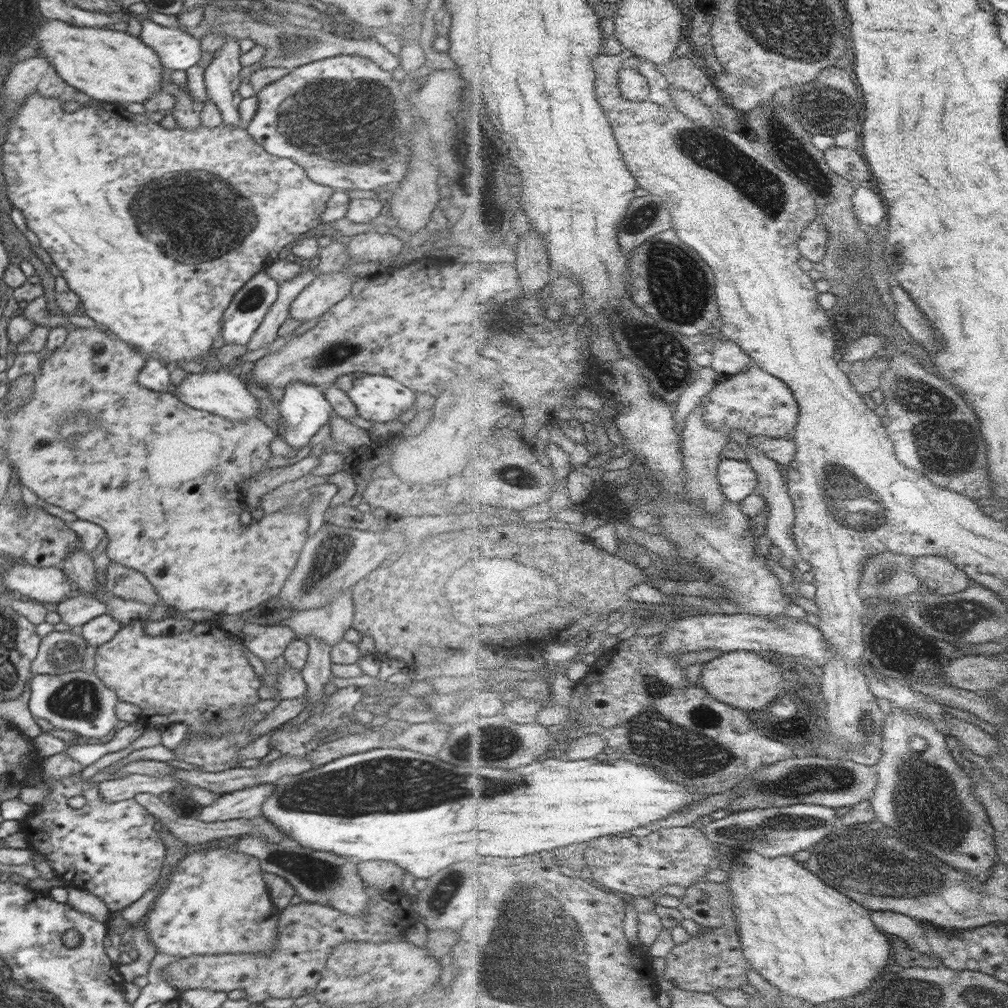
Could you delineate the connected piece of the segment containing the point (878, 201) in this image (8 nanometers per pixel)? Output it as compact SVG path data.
M876 186L859 188L854 196L856 214L863 226L880 226L888 216L888 208Z

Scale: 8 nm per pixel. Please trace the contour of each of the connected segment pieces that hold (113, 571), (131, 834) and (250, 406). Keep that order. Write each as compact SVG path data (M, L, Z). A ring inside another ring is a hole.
M110 562L105 576L104 584L113 595L148 605L156 605L161 602L152 583L141 572L133 568Z
M79 774L65 776L60 780L41 781L49 788L43 802L34 805L33 811L24 819L21 831L27 836L28 848L38 857L44 856L58 879L66 881L66 885L90 891L99 896L108 908L122 911L136 900L140 900L148 890L154 888L160 879L162 864L164 864L165 847L158 832L154 831L156 824L153 814L150 814L133 798L120 802L105 802L99 795L99 783L84 781ZM72 796L84 796L86 804L74 809L68 805Z
M210 370L208 373L188 373L186 379L175 388L175 396L180 402L199 411L216 414L229 420L261 418L260 400L250 394L247 382L235 370Z

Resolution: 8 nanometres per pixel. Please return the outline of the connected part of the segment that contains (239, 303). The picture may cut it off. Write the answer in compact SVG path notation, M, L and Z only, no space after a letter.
M264 268L260 272L244 283L233 296L231 303L223 312L221 336L227 343L247 344L252 338L256 329L262 324L265 314L269 308L277 301L279 293L279 282L274 280Z

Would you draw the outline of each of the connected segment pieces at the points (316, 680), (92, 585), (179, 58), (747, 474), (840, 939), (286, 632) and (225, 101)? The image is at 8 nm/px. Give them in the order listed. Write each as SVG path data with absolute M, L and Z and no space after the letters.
M310 636L303 638L308 645L308 660L302 668L301 676L307 684L308 701L306 706L312 704L316 707L322 702L323 688L333 677L331 673L331 646L324 644L322 640Z
M75 548L69 557L61 564L66 576L76 582L80 591L86 595L96 592L95 566L89 553L81 548Z
M141 18L139 39L156 51L167 70L186 70L201 59L201 42L181 28L158 25L150 19Z
M724 459L719 466L719 479L732 502L743 502L759 488L758 473L750 461Z
M737 850L737 854L740 866L730 871L730 881L726 882L735 900L733 923L740 922L745 953L753 968L780 990L818 1006L866 992L876 978L893 968L893 942L874 922L868 907L830 886L793 854L778 858L766 858L754 850Z
M249 624L242 628L237 637L242 639L243 646L246 646L262 662L272 662L272 660L283 656L285 648L297 636L286 625Z
M228 37L204 71L204 82L210 101L216 103L223 123L236 128L246 128L239 115L242 97L237 93L240 70L243 68L241 54L239 38Z

